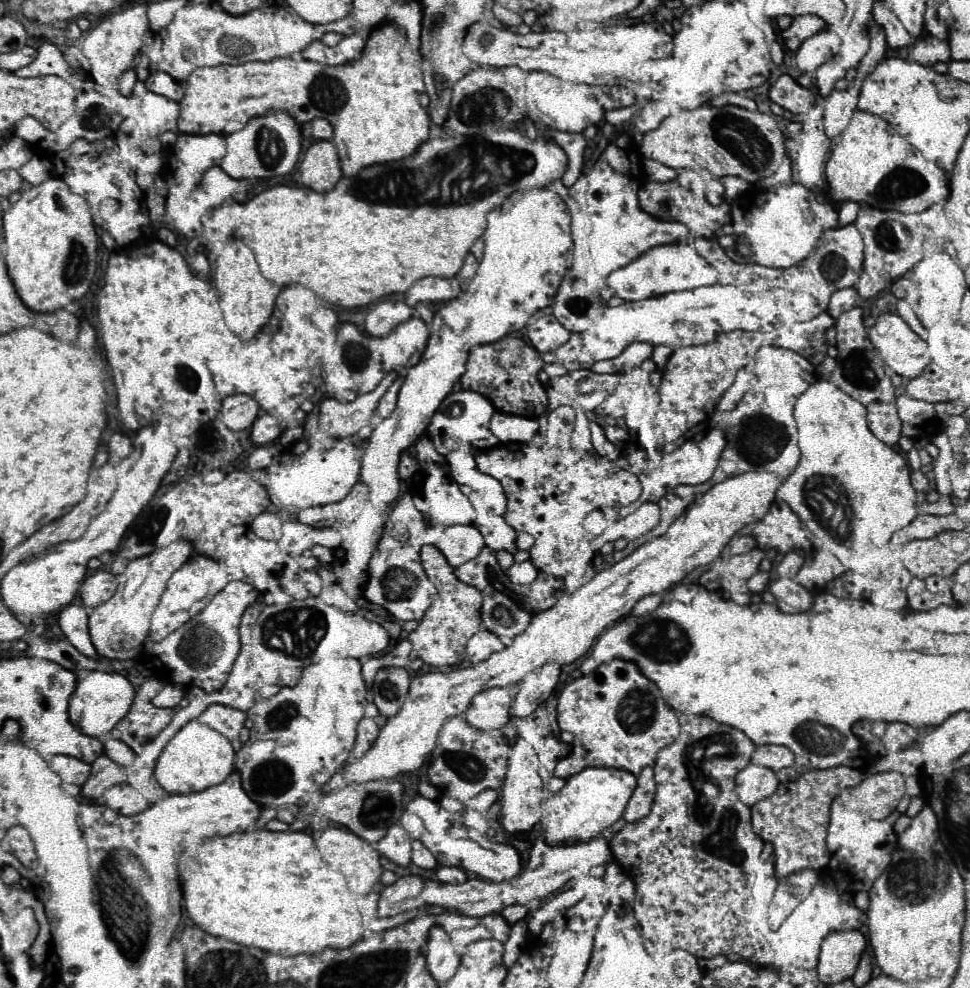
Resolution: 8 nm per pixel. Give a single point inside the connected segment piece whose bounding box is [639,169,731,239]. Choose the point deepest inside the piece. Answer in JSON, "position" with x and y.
{"position":[683,200]}

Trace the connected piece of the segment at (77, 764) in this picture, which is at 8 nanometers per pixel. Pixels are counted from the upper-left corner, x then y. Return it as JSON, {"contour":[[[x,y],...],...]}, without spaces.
{"contour":[[[55,755],[49,759],[49,767],[59,773],[59,777],[65,783],[75,783],[75,785],[83,785],[89,777],[91,767],[85,761],[79,761],[75,757],[67,757],[67,755]]]}

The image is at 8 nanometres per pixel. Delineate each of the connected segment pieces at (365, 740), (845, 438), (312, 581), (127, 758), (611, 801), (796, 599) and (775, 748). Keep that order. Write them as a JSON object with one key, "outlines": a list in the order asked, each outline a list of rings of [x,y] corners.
{"outlines":[[[[363,717],[359,721],[359,725],[357,725],[357,741],[355,741],[355,747],[353,747],[355,757],[361,757],[373,745],[373,741],[377,737],[377,731],[379,731],[379,727],[375,725],[373,719]]],[[[815,381],[795,403],[795,421],[799,429],[801,461],[787,481],[777,489],[775,499],[787,503],[789,507],[801,507],[801,517],[807,519],[807,497],[805,481],[813,475],[835,477],[849,497],[853,519],[849,529],[859,531],[859,535],[875,537],[875,545],[885,545],[891,535],[907,527],[917,517],[917,497],[911,487],[907,461],[903,455],[889,445],[881,443],[867,427],[867,409],[851,399],[845,391],[839,391],[831,381]]],[[[303,573],[303,575],[301,575],[301,579],[303,579],[305,587],[309,589],[309,593],[317,597],[317,595],[319,595],[319,591],[321,591],[321,585],[323,585],[323,583],[321,583],[321,579],[319,579],[315,573]]],[[[111,737],[111,739],[107,739],[105,741],[105,755],[109,757],[109,759],[113,759],[115,763],[119,763],[119,765],[131,765],[133,761],[135,761],[135,751],[131,751],[131,747],[127,747],[127,743],[123,743],[121,739],[115,739],[115,737]]],[[[589,767],[567,779],[567,785],[553,793],[545,803],[545,843],[551,847],[575,843],[587,843],[599,837],[605,829],[609,829],[615,821],[623,817],[625,805],[635,789],[635,775],[623,769],[607,769],[607,767]]],[[[775,579],[771,593],[777,597],[777,605],[785,613],[797,613],[811,607],[811,593],[793,579]]],[[[763,745],[755,749],[751,763],[759,763],[773,771],[779,771],[783,767],[793,767],[795,755],[791,755],[791,749],[783,745]]]]}

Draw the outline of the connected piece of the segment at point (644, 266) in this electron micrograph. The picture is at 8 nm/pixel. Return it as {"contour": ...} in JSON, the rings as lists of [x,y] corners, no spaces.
{"contour":[[[687,241],[653,247],[639,259],[631,261],[629,265],[609,275],[609,287],[615,289],[615,293],[625,301],[639,301],[639,299],[649,299],[671,291],[685,291],[685,289],[695,289],[695,287],[715,285],[715,283],[717,283],[717,271]]]}

